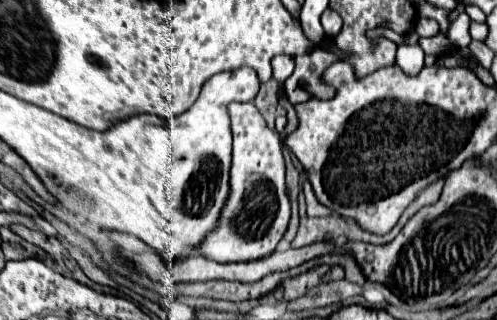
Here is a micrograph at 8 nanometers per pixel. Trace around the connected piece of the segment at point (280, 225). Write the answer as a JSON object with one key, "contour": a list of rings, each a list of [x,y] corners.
{"contour":[[[231,102],[229,116],[233,130],[229,194],[217,226],[199,242],[197,252],[217,262],[247,262],[275,250],[289,224],[291,206],[285,192],[285,162],[279,136],[267,128],[253,102]]]}

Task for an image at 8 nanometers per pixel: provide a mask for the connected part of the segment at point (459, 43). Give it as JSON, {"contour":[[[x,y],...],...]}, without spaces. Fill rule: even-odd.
{"contour":[[[461,14],[461,16],[449,26],[447,38],[451,40],[451,46],[465,48],[465,46],[471,42],[471,36],[469,36],[469,22],[471,22],[471,18],[469,18],[467,14]]]}

